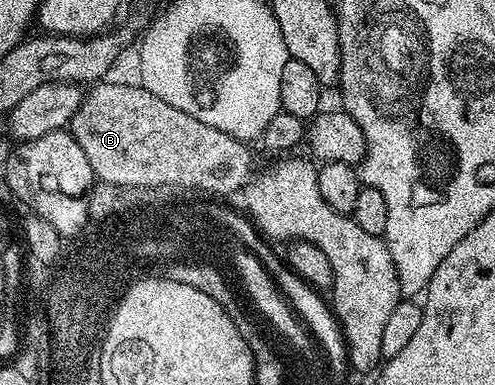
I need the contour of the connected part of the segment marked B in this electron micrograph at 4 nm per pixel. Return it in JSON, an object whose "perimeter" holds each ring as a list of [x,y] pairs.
{"perimeter":[[[97,82],[84,93],[79,110],[69,123],[75,142],[87,154],[91,170],[102,185],[123,186],[124,188],[179,188],[190,190],[195,186],[211,187],[216,193],[240,193],[254,175],[253,152],[244,139],[223,134],[191,114],[183,114],[176,106],[167,106],[163,98],[155,98],[151,90],[133,84],[109,84]]]}

